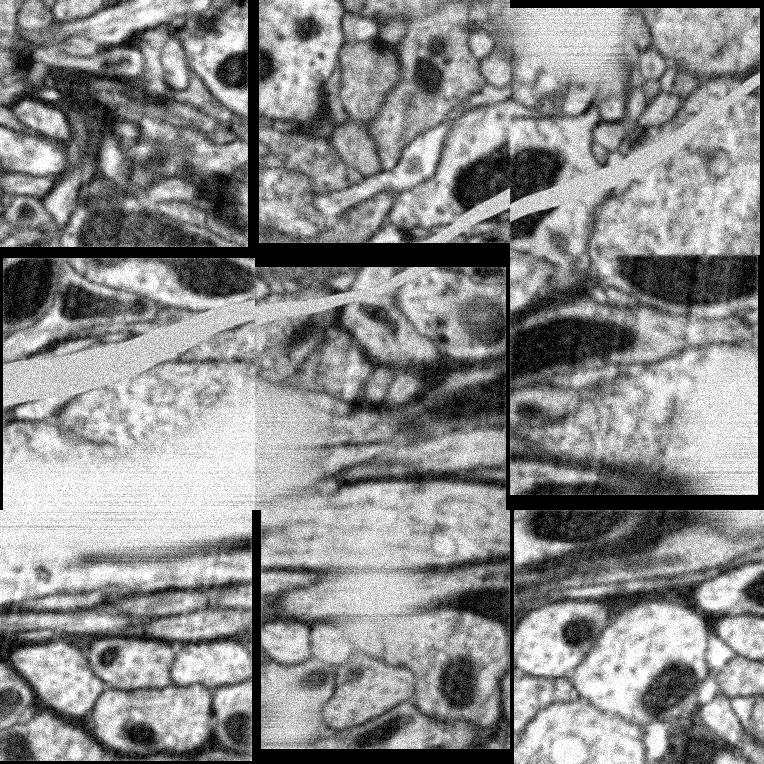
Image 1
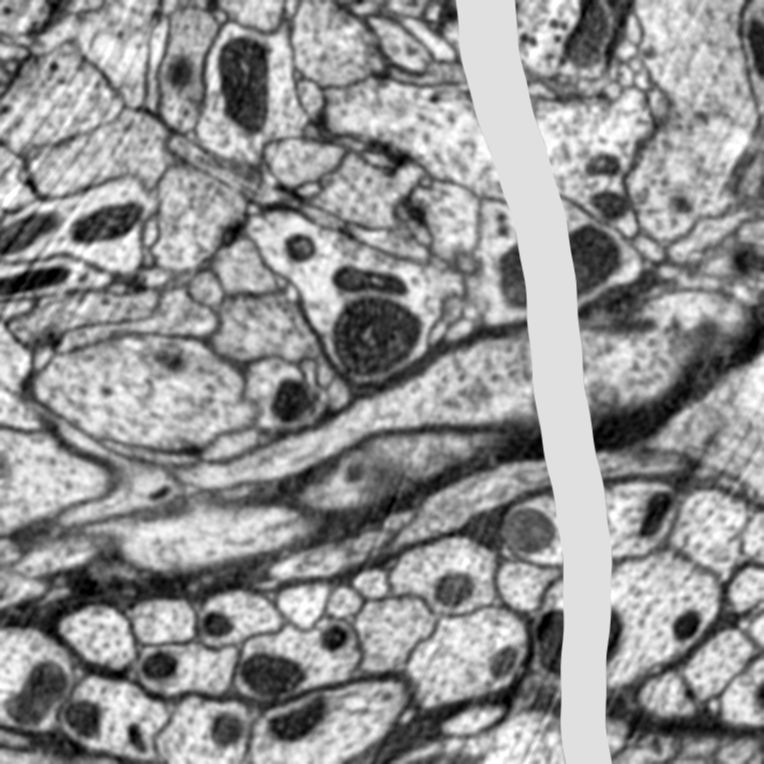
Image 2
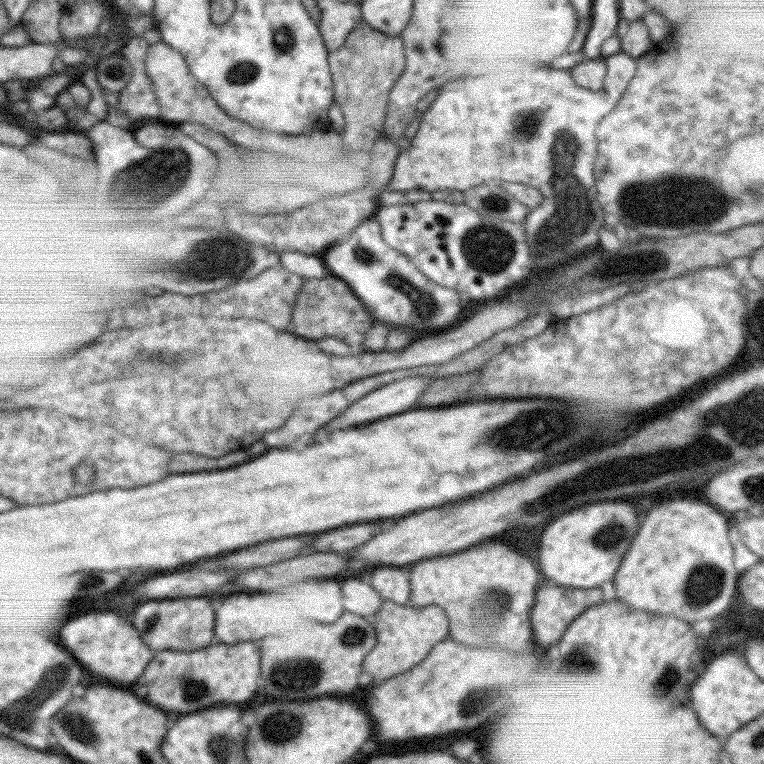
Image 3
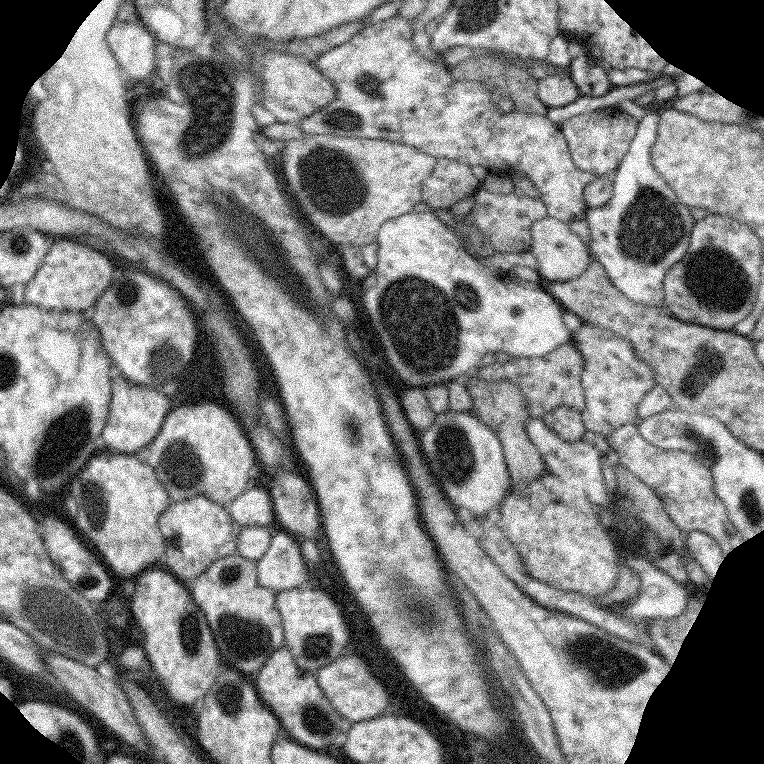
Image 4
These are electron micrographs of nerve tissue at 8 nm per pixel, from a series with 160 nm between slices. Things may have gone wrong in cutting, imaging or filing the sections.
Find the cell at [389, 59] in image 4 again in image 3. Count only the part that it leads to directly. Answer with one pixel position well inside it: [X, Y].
[519, 123]

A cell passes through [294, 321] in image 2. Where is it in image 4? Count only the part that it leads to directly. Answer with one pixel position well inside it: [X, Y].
[502, 408]

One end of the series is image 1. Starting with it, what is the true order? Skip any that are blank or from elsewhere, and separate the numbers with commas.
1, 3, 2, 4

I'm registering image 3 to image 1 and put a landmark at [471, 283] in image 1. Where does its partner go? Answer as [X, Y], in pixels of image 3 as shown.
[478, 215]

